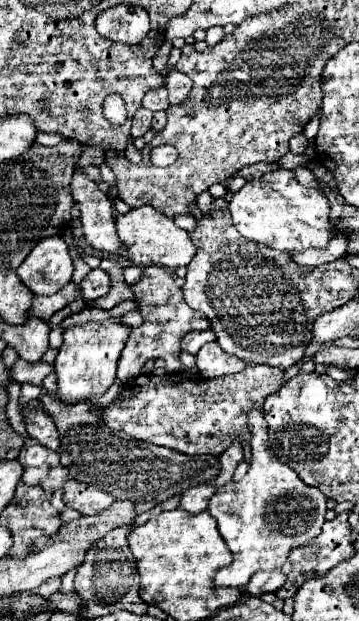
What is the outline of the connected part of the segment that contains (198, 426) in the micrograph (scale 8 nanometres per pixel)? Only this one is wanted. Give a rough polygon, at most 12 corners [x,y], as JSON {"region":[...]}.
{"region":[[283,371],[139,375],[107,427],[183,455],[249,443],[247,413]]}

